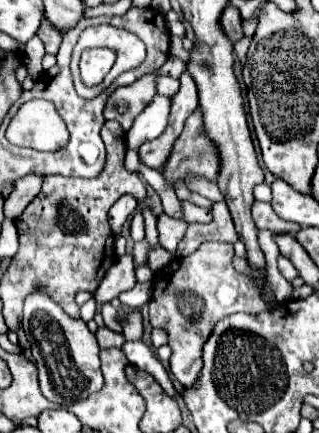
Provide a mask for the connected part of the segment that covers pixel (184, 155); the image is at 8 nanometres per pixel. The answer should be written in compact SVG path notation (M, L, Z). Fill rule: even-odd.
M195 110L187 120L181 136L177 138L173 152L163 166L163 176L167 184L183 180L185 174L199 174L215 182L219 172L219 156L215 144L203 134L201 112Z

